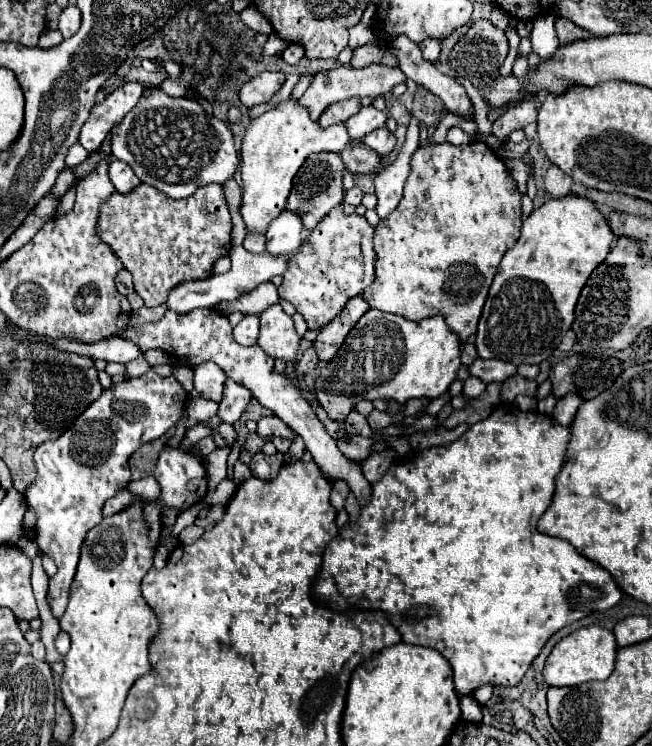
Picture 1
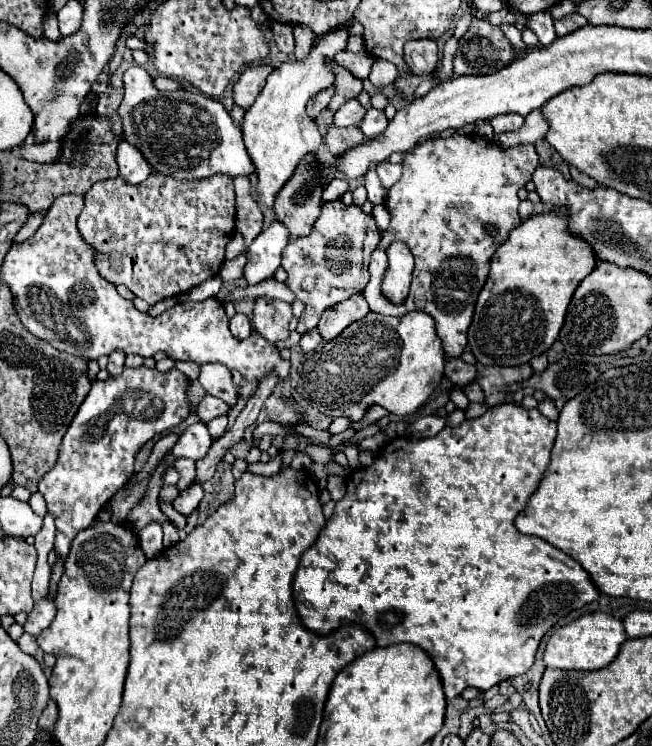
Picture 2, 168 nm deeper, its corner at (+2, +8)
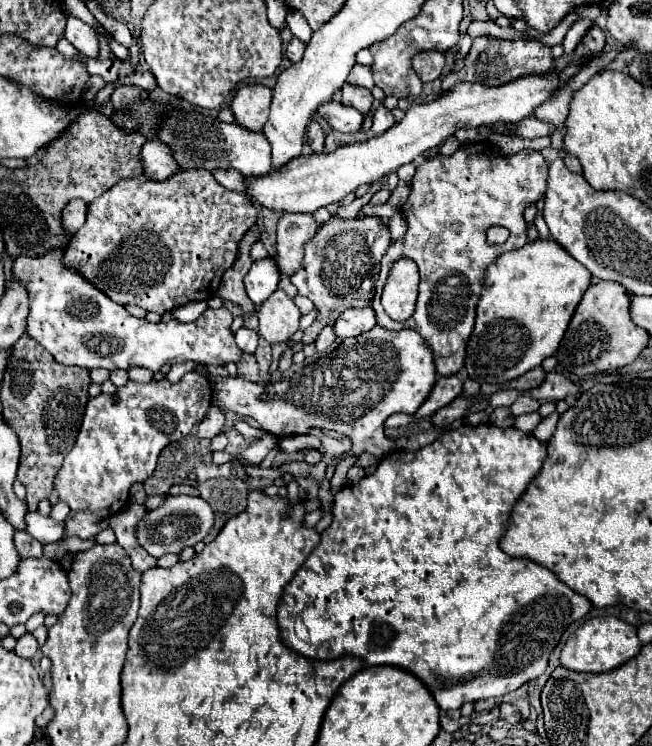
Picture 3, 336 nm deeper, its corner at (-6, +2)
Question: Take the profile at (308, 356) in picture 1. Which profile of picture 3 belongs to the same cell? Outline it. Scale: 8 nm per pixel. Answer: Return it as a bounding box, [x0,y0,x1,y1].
[315,327,335,353]

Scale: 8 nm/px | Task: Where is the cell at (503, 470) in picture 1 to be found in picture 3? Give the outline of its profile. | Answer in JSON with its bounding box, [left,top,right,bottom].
[279,423,593,711]

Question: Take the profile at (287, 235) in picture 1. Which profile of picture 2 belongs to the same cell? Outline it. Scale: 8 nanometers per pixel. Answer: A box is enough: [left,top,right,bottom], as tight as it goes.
[243,223,289,285]

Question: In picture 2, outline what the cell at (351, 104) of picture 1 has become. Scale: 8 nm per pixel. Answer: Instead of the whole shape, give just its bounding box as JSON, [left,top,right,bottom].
[329,65,363,113]

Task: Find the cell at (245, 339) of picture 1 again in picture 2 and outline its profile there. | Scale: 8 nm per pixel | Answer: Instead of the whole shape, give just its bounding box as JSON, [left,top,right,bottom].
[231,313,251,339]

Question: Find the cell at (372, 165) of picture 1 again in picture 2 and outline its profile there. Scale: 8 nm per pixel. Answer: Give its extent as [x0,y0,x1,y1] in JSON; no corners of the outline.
[325,125,365,157]

